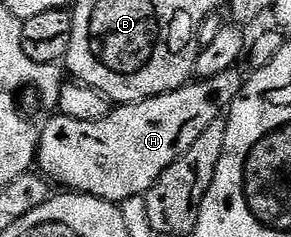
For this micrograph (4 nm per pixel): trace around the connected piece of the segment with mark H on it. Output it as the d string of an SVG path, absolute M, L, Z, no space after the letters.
M231 70L213 76L210 80L201 78L187 82L182 88L166 92L162 96L153 96L135 104L120 104L111 107L110 113L104 118L92 122L80 122L76 118L68 118L61 114L54 114L46 125L41 125L38 139L37 167L43 176L55 185L63 184L63 189L74 194L95 196L107 200L109 204L121 206L128 198L145 196L148 189L220 118L218 108L229 109L235 96L242 91L244 76L238 70Z

